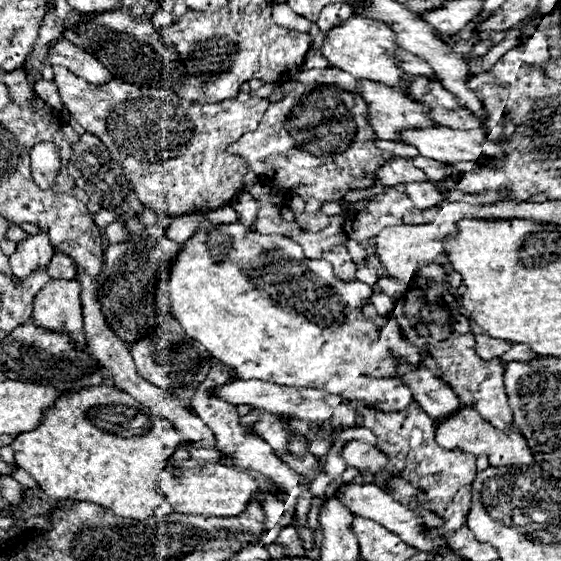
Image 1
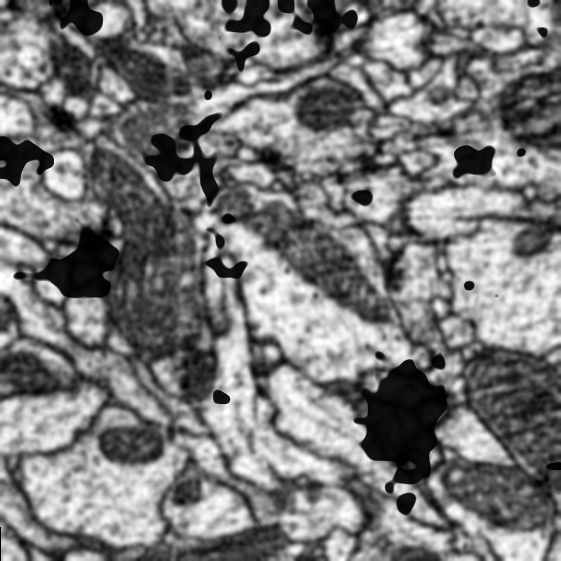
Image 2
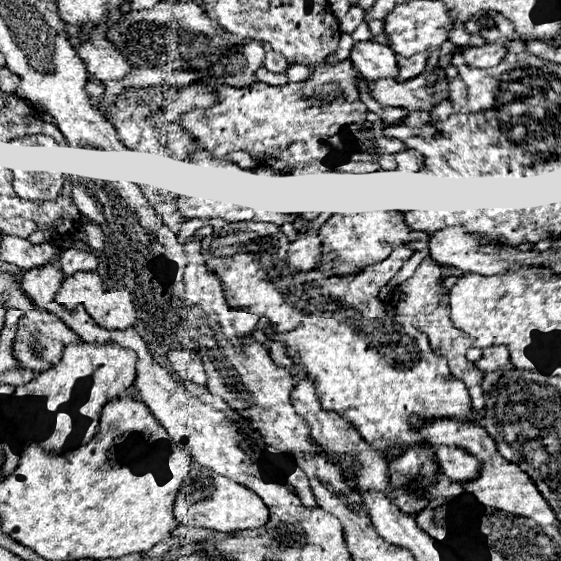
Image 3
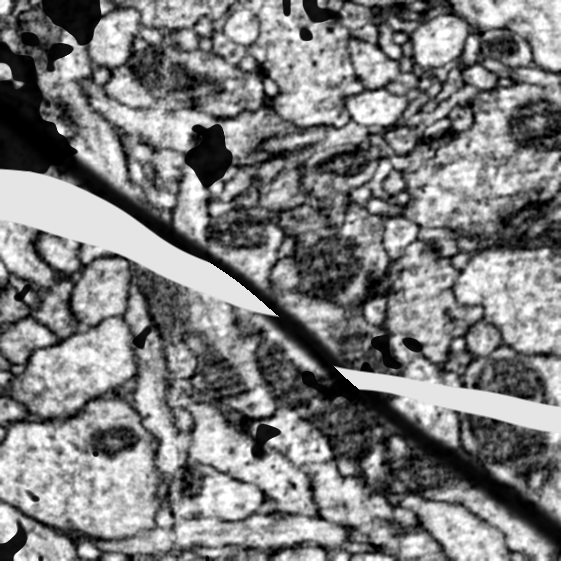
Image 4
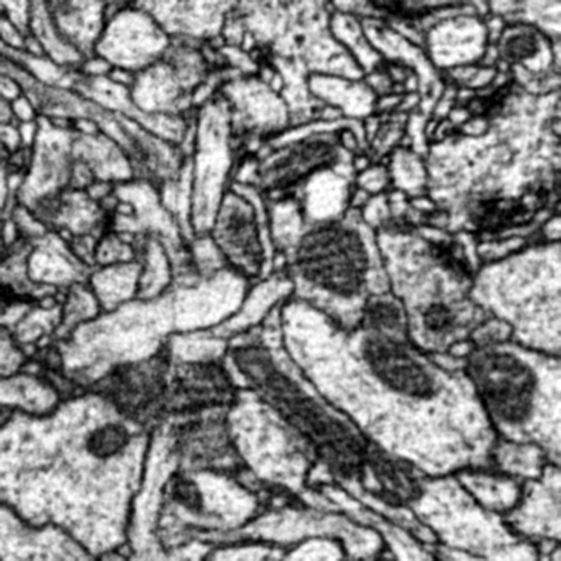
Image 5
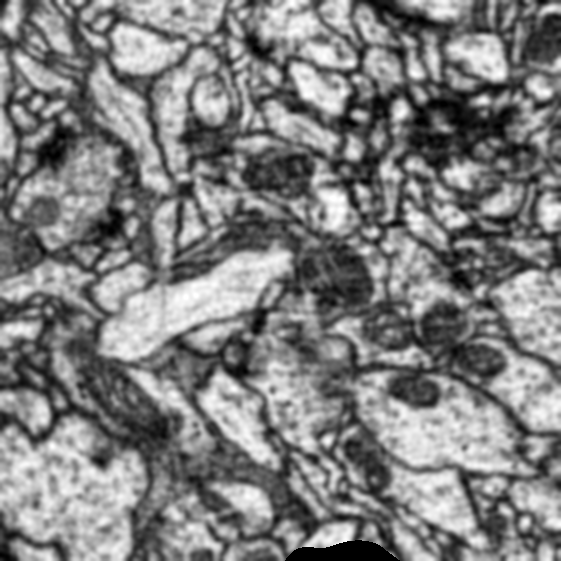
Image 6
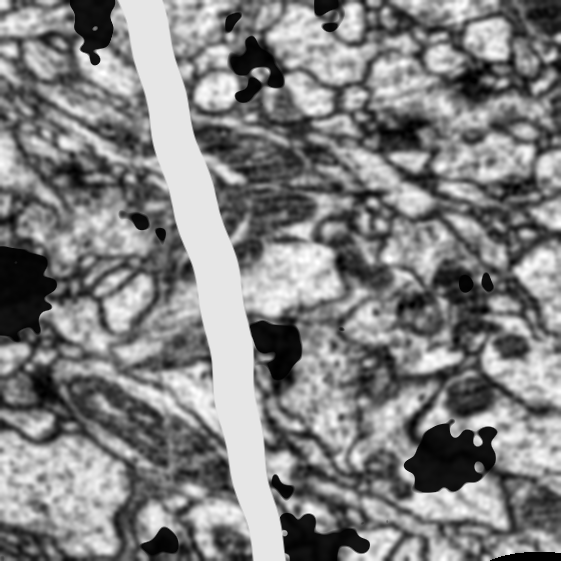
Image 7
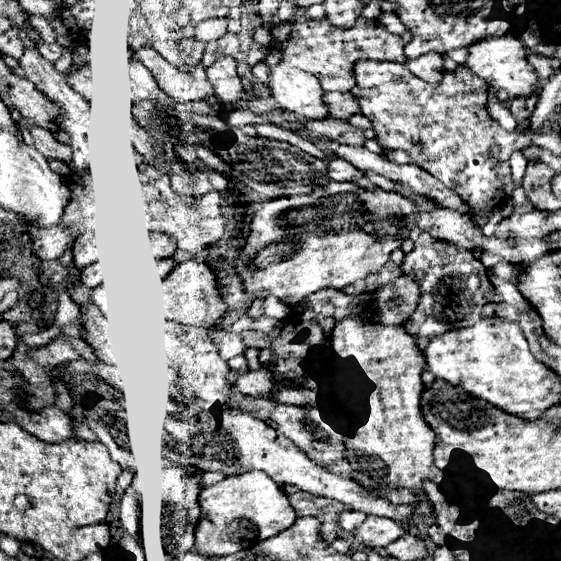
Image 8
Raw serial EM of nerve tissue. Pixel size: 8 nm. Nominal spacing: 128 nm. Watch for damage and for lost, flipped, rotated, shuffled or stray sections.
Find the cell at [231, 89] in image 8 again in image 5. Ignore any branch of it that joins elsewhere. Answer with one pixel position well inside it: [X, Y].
[214, 130]

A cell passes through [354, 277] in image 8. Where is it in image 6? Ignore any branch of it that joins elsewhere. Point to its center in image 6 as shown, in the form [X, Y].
[225, 275]

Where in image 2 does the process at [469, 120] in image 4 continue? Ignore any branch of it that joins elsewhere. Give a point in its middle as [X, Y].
[467, 91]

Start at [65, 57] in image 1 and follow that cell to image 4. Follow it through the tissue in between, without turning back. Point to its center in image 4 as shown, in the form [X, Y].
[124, 85]

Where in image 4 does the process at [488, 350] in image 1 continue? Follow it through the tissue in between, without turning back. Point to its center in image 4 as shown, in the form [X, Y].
[483, 341]

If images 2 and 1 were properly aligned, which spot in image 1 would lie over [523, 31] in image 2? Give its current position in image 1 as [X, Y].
[550, 48]

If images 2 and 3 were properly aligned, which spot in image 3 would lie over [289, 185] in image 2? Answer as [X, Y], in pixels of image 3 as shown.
[288, 225]

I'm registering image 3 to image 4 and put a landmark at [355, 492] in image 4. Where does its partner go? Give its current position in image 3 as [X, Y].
[360, 524]

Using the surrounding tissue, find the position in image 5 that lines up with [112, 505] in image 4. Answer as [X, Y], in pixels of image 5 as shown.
[101, 503]

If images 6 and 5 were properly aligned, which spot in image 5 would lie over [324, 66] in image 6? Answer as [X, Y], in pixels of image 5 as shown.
[328, 71]

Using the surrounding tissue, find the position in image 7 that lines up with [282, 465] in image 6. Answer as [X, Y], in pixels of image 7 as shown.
[307, 477]

